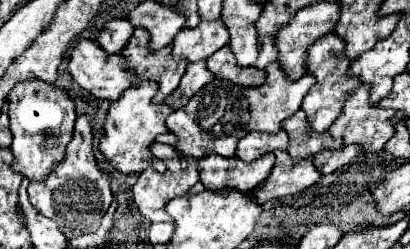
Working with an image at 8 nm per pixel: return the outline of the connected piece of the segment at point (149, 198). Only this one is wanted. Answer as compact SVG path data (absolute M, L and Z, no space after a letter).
M156 144L156 146L152 146L152 154L156 158L160 158L160 160L166 162L166 172L160 174L154 168L144 170L138 176L138 182L132 186L132 198L138 204L142 216L146 216L150 222L172 222L172 218L168 216L168 212L164 210L164 206L166 206L168 200L172 200L172 198L176 198L180 194L186 194L200 180L198 160L196 158L186 158L188 164L186 164L186 168L182 168L182 154L174 146L168 146L168 144Z

